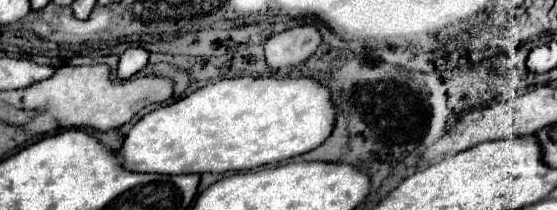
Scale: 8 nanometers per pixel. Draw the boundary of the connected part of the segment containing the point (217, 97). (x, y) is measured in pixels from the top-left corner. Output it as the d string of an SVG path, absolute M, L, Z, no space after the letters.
M238 77L210 83L172 105L144 115L120 149L122 167L134 173L248 171L308 153L334 129L330 91L314 79Z

